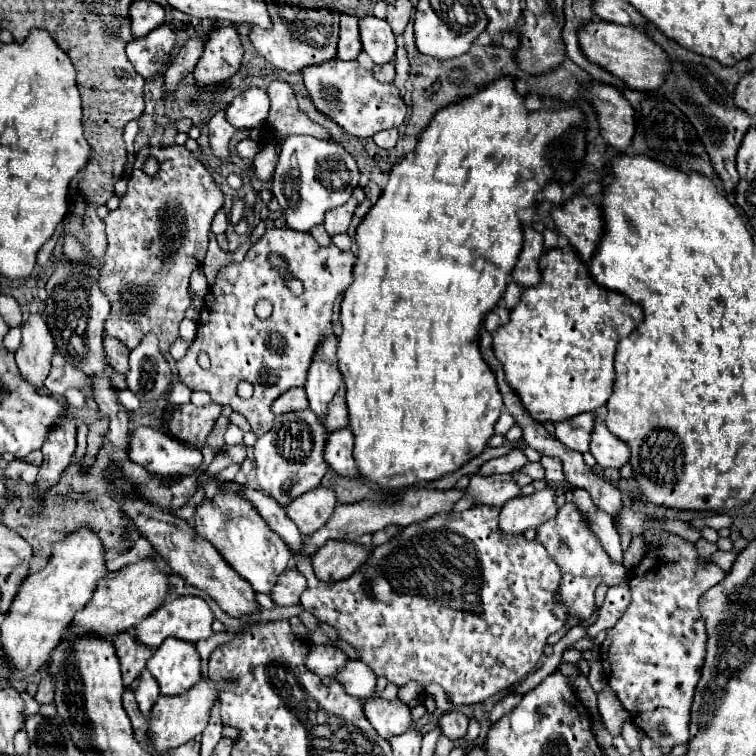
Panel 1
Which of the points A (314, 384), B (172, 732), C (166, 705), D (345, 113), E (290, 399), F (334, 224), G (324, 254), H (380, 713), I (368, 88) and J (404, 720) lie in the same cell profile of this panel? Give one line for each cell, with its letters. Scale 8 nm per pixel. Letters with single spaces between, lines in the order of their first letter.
A
B C
D I
E
F
G
H J

